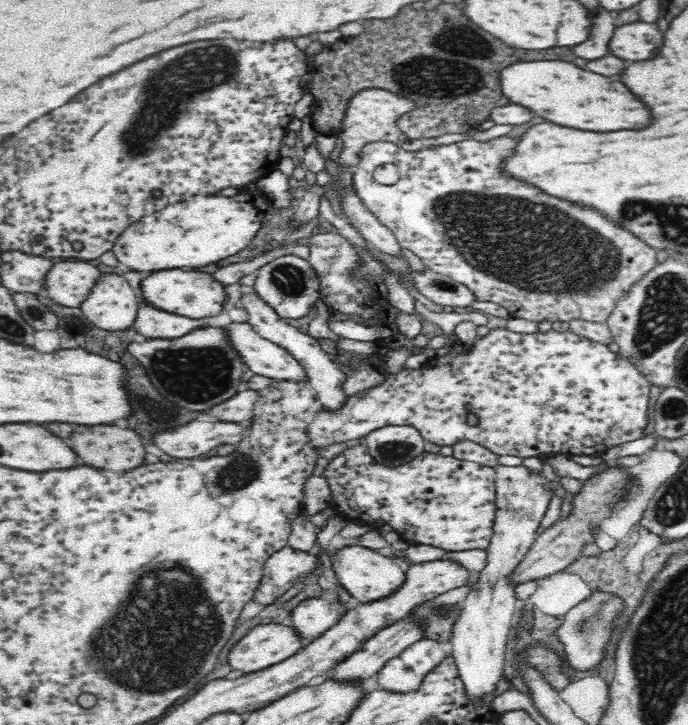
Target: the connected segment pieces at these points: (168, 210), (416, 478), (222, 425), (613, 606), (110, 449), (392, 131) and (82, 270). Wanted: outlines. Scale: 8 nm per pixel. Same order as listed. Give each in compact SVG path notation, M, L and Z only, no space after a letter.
M254 190L254 196L236 194L234 198L226 196L196 196L188 198L180 204L166 206L160 210L162 218L146 216L116 240L112 252L118 262L136 272L158 272L170 268L196 268L212 262L220 262L222 258L234 256L256 238L260 230L260 222L270 208L268 198Z
M362 442L354 448L342 450L336 458L330 458L324 478L330 488L330 508L354 524L374 524L378 520L394 528L408 544L430 544L444 552L488 550L492 542L492 530L496 520L496 468L480 466L468 460L456 460L454 456L424 452L404 466L384 466L370 456L368 446Z
M194 420L182 428L160 432L154 436L154 444L170 456L194 458L208 454L222 444L240 446L252 434L252 424L218 422L218 420Z
M594 592L588 600L580 602L574 610L570 610L566 614L566 620L562 622L562 628L558 632L558 640L562 646L562 654L566 656L566 662L570 668L584 672L584 670L592 670L602 662L602 650L610 638L610 630L614 624L614 618L620 614L622 610L622 600L614 598L610 594L604 592Z
M74 426L74 436L70 436L68 444L76 450L80 460L84 460L84 464L100 466L106 470L118 470L118 472L126 472L142 466L146 456L142 438L132 430L122 430L116 426L86 426L86 428Z
M362 90L360 94L356 94L350 104L348 104L348 110L346 110L346 118L344 118L344 126L340 130L340 136L344 140L344 150L340 154L342 162L348 166L348 168L354 168L362 162L362 154L364 154L364 148L368 144L376 144L376 142L394 142L396 146L402 146L408 136L402 134L402 130L396 126L396 120L418 108L418 104L410 98L404 98L404 96L398 96L398 94L392 94L388 90Z
M64 260L54 264L48 272L46 296L60 306L80 308L88 300L100 278L102 274L96 266L80 260Z

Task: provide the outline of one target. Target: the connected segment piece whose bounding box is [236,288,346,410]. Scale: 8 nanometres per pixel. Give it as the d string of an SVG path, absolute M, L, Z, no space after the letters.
M242 288L242 298L240 298L240 302L236 304L236 308L244 308L244 310L248 312L248 324L254 326L254 332L258 332L262 338L268 338L270 342L276 342L278 346L286 348L296 360L300 360L300 364L304 366L304 370L306 370L308 376L310 376L310 384L312 384L312 388L316 390L316 396L318 396L322 408L338 410L338 408L344 404L346 394L340 392L338 386L346 380L346 376L344 376L344 374L338 370L338 366L330 360L332 356L328 356L328 354L322 350L322 346L320 346L320 342L318 342L316 338L312 338L312 336L308 336L308 334L300 334L294 326L286 324L286 322L282 320L282 316L280 316L264 298L260 298L260 294L254 292L252 288Z

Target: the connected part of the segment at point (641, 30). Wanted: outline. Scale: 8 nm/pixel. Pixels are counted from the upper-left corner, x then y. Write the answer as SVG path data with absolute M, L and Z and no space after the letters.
M634 22L616 28L614 38L610 42L610 50L618 58L636 62L654 58L662 44L664 44L664 34L658 30L656 24Z

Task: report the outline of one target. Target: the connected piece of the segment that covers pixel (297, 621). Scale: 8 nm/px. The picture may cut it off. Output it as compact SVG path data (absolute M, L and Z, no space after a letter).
M322 598L304 600L290 612L290 628L296 632L300 642L308 644L318 640L324 632L336 626L346 614L344 604L330 604Z

